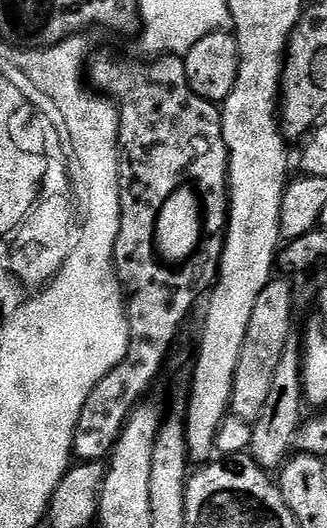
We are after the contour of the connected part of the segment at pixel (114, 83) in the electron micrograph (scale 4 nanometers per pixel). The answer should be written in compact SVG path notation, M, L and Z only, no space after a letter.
M93 53L86 63L86 78L97 91L103 92L105 95L111 96L118 100L118 109L120 111L120 224L122 234L125 239L132 238L138 234L138 242L144 254L140 254L136 258L136 262L140 267L129 276L128 282L126 278L126 309L128 311L128 351L122 361L119 362L113 370L102 380L98 380L98 384L94 384L94 388L90 392L90 396L86 400L86 404L82 404L82 412L78 416L78 424L75 426L75 436L72 438L73 455L79 461L94 462L105 459L113 447L116 445L117 439L124 428L125 422L131 416L133 410L145 401L144 398L148 394L148 389L156 382L156 377L164 370L164 361L168 358L168 353L172 350L172 345L176 342L176 337L180 334L180 325L188 318L188 313L192 310L192 305L196 302L196 297L201 297L205 290L200 284L192 278L192 276L168 276L162 268L160 262L154 264L154 252L148 252L153 249L150 244L150 232L152 232L152 224L154 218L158 216L158 208L162 206L164 198L170 194L170 190L178 184L186 184L186 192L192 196L194 206L196 206L196 222L200 222L200 212L202 212L202 222L220 222L227 227L228 224L228 149L226 148L226 140L222 136L222 120L220 119L222 110L217 103L207 102L202 96L198 96L188 86L188 77L186 76L186 68L184 67L184 59L180 56L164 56L159 59L157 66L147 66L144 62L131 62L128 58L119 58L116 54L96 54Z

